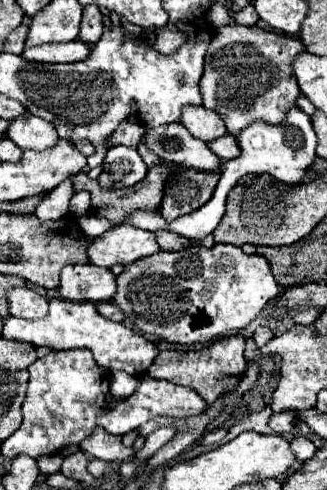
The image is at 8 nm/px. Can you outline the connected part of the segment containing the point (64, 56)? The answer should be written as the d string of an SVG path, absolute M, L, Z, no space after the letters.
M74 40L74 42L62 42L62 44L44 44L38 48L26 48L22 58L30 62L78 62L84 60L90 54L90 46Z

